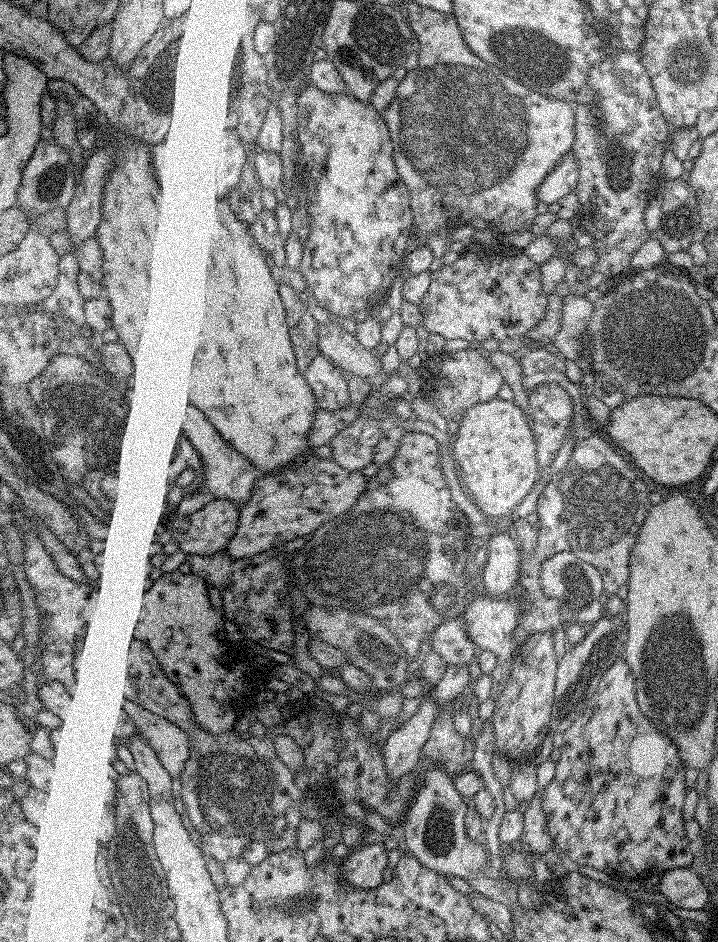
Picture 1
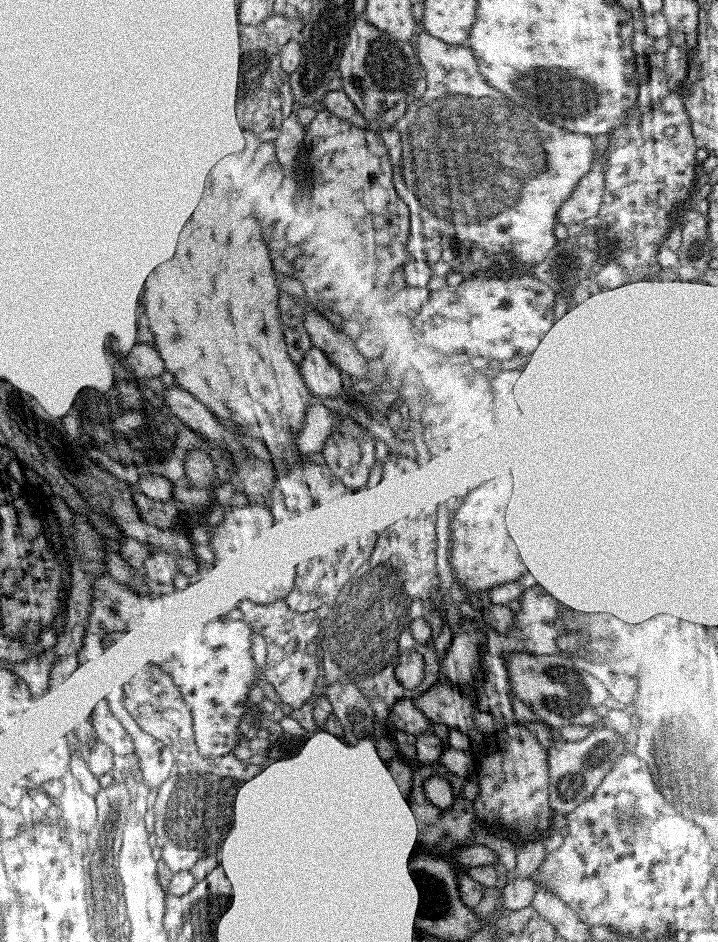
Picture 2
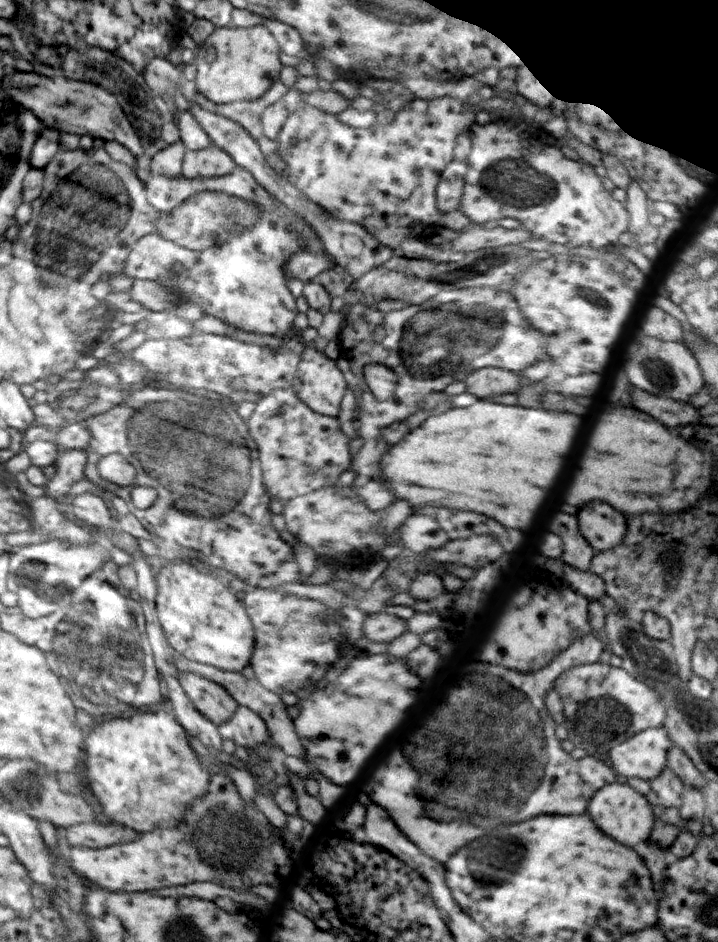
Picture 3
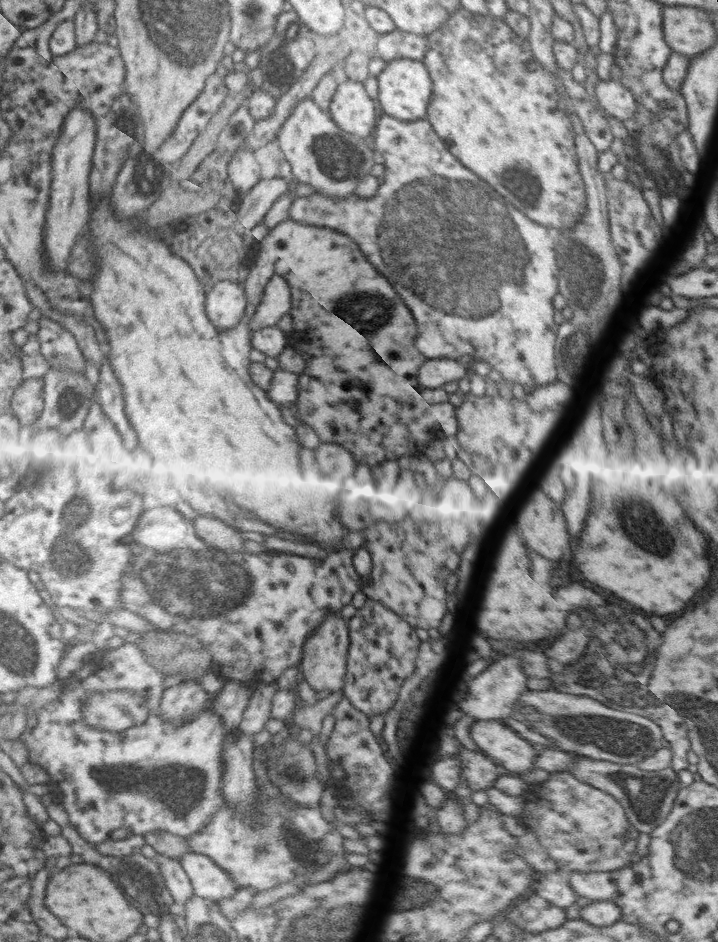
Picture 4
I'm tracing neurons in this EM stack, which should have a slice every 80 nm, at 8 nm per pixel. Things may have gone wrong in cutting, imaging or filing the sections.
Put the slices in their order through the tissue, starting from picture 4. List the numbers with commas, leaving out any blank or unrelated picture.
4, 3, 2, 1

